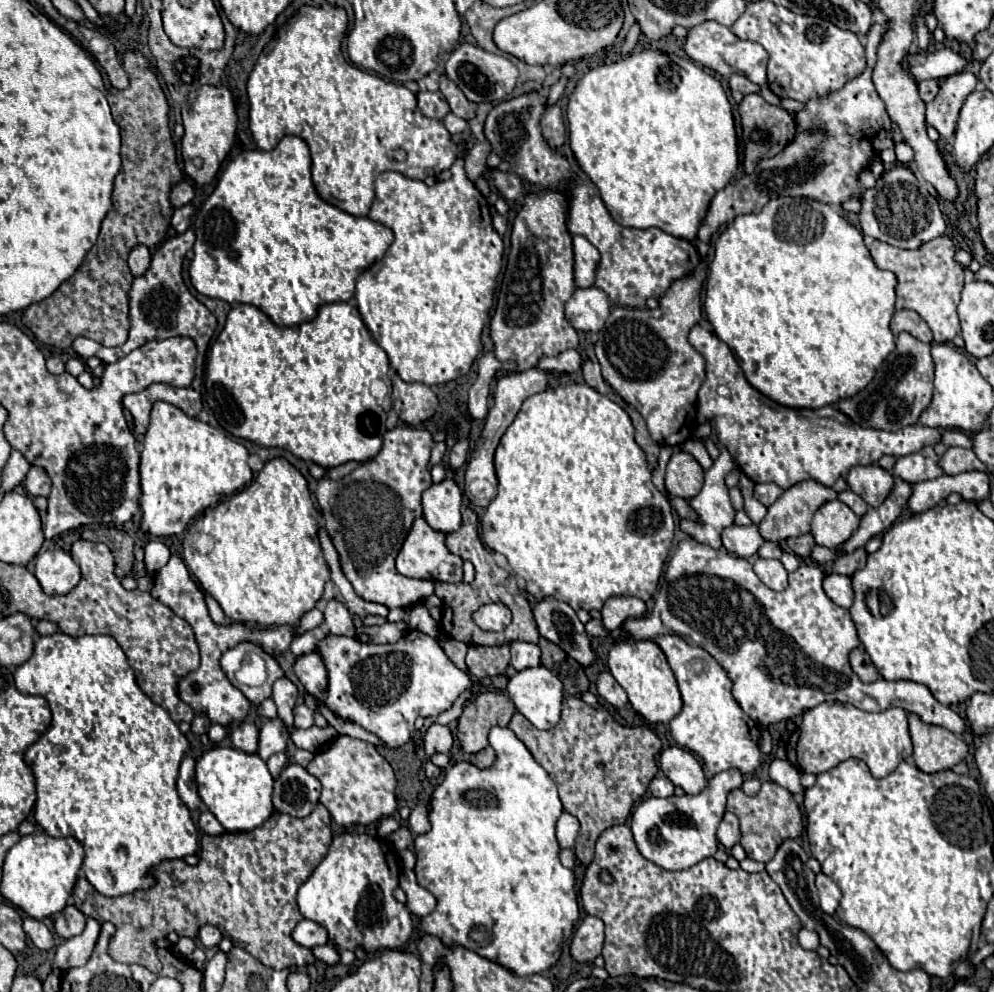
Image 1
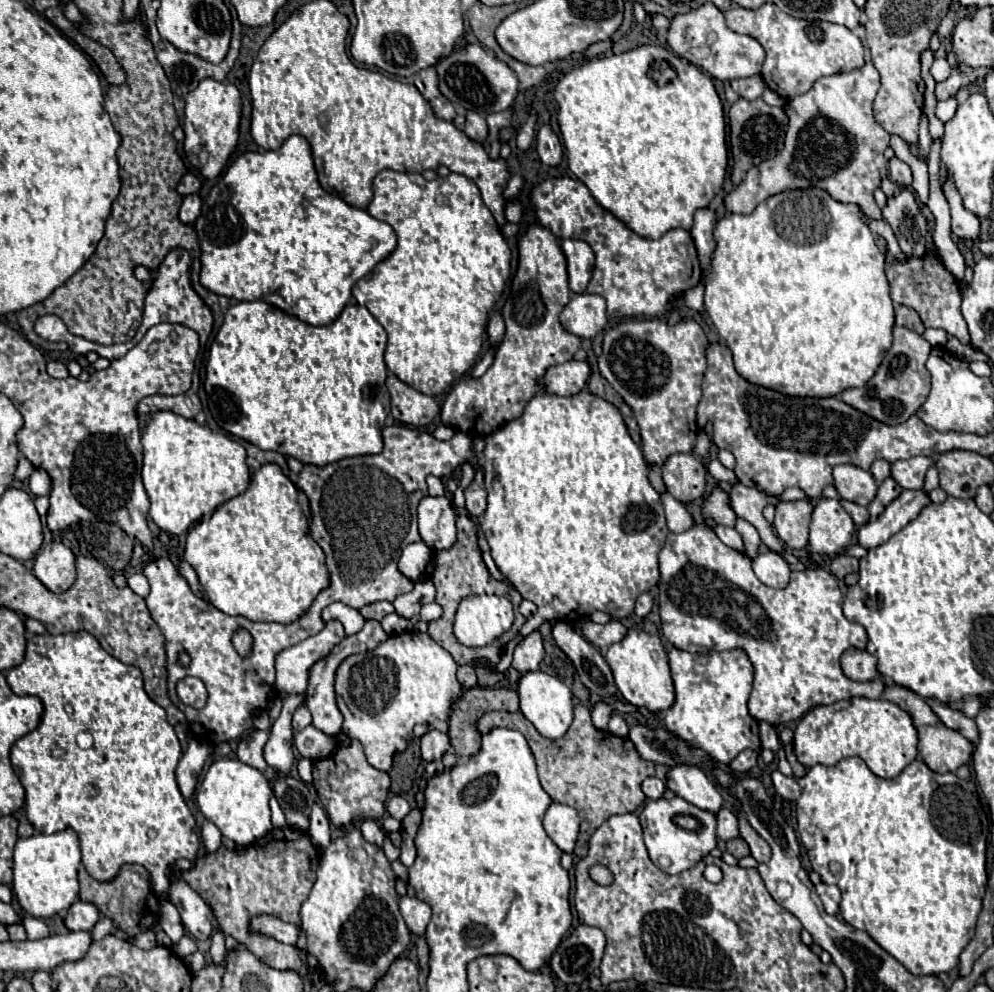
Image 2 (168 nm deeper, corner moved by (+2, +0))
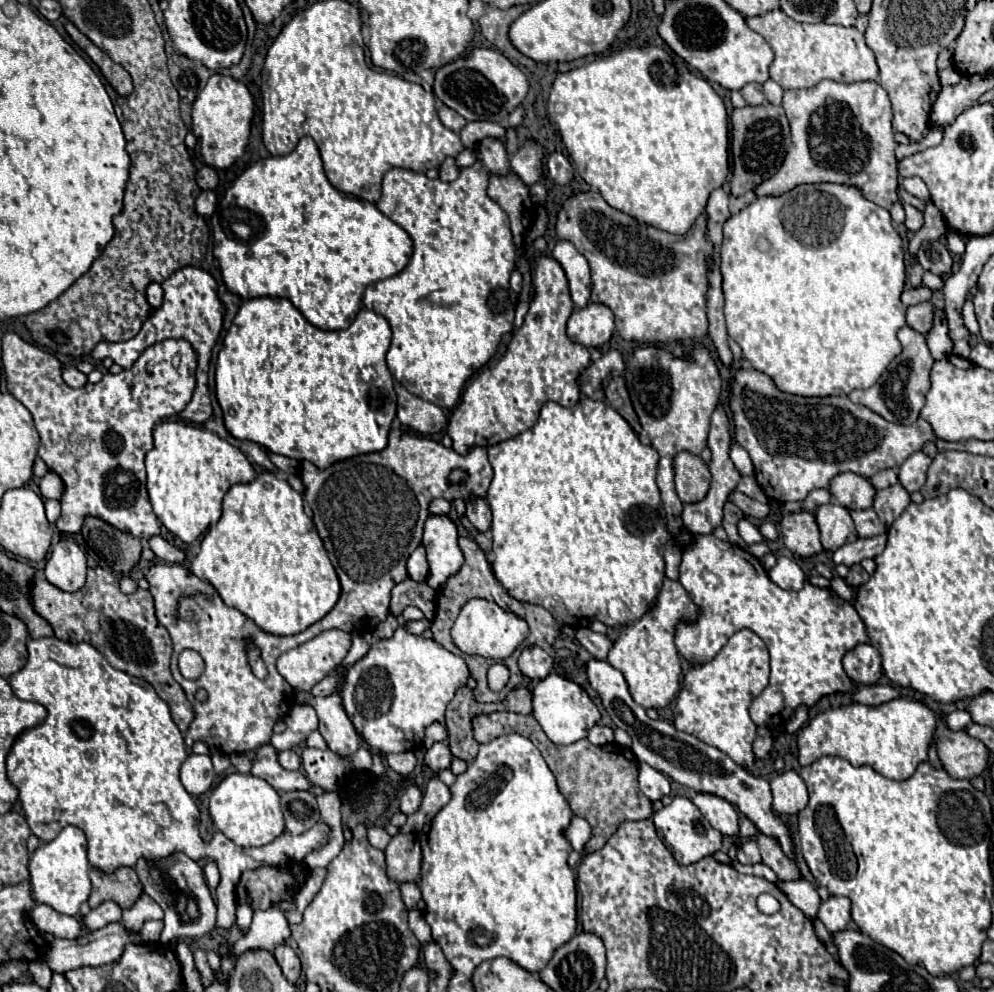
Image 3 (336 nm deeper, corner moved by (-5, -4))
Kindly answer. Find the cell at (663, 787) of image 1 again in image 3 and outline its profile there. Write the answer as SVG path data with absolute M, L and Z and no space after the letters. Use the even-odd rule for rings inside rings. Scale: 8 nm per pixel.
M647 764L639 766L639 788L653 802L661 800L663 796L669 796L669 790L671 790L667 776Z

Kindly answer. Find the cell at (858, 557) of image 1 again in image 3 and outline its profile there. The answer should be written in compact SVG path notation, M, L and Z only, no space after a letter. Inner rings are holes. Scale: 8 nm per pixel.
M853 564L853 566L849 568L847 578L845 578L845 582L847 582L851 588L857 588L857 586L865 584L867 580L869 580L869 574L867 574L859 564Z

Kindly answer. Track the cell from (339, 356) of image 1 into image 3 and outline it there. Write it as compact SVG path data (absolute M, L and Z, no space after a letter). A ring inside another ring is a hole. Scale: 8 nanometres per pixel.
M287 298L247 300L233 318L217 356L215 396L223 410L225 428L237 440L251 440L273 454L309 460L317 468L383 450L397 410L393 376L385 364L389 344L389 322L367 308L359 310L347 330L327 332L309 324Z

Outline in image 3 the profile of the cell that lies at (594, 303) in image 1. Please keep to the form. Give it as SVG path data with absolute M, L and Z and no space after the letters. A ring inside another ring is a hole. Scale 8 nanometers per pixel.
M589 302L585 308L575 308L567 322L567 336L587 348L609 342L613 330L613 312L605 304Z

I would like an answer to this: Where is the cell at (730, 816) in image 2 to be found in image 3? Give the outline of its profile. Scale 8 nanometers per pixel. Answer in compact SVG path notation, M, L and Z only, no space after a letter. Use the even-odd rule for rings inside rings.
M739 814L739 838L751 838L751 836L755 836L757 834L757 828L755 828L755 824L747 818L747 816L743 816L743 814Z

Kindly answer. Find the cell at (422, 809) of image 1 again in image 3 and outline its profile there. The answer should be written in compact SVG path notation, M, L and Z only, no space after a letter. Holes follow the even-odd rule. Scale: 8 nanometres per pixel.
M403 882L401 884L401 896L403 896L403 902L407 908L415 908L417 902L421 900L421 892L419 892L415 882Z

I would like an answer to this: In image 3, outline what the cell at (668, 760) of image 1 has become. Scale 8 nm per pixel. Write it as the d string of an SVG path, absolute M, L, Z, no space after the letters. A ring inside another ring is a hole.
M695 792L689 798L713 828L723 832L725 836L737 836L737 810L733 804L707 792Z

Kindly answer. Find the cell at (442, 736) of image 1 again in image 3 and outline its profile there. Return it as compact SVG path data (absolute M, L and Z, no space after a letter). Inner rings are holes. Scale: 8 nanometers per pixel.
M435 742L427 752L425 752L425 762L427 766L433 770L433 772L439 772L439 770L445 770L449 768L451 764L451 750L447 744L443 742Z

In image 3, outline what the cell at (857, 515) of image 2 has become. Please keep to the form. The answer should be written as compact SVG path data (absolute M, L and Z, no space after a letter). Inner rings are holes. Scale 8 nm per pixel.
M873 508L853 510L853 512L851 512L851 518L853 518L855 528L857 528L857 534L859 534L861 538L869 538L869 536L881 534L881 532L885 530L885 526L879 522L877 514L873 512Z

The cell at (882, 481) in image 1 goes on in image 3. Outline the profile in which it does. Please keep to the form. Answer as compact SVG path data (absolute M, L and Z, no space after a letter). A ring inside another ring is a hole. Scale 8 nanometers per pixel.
M853 472L837 474L831 480L829 492L837 502L841 502L849 510L865 510L873 506L873 496L877 490L865 476L857 476Z

